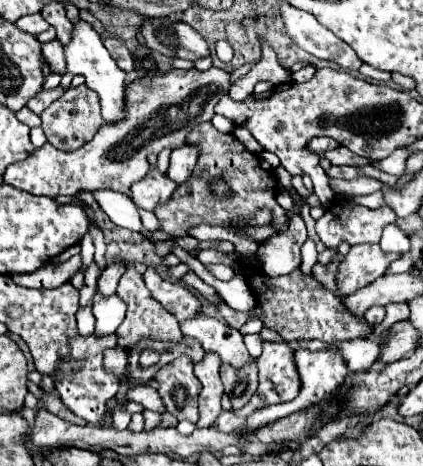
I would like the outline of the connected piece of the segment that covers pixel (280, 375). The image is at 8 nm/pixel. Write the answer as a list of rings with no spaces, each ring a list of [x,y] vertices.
[[[263,342],[263,354],[259,356],[259,388],[253,394],[251,402],[241,410],[233,410],[237,416],[247,416],[253,410],[287,402],[299,392],[299,376],[295,372],[293,350],[287,344]]]

